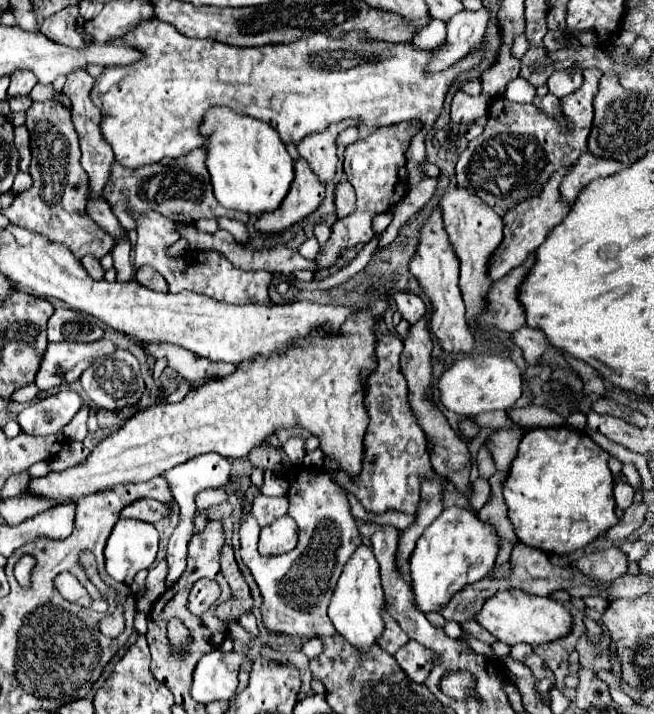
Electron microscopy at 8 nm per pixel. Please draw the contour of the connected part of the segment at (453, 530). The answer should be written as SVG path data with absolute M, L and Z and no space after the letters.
M447 507L441 515L423 531L417 547L409 559L411 587L415 591L415 603L419 611L439 611L455 591L467 583L475 583L491 573L499 555L499 541L495 527L481 521L475 511L461 507Z

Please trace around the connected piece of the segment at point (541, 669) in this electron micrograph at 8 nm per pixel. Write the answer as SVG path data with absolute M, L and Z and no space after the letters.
M529 655L525 661L523 661L531 671L533 671L533 677L545 677L545 671L547 671L547 667L545 667L545 663L537 657L537 655Z

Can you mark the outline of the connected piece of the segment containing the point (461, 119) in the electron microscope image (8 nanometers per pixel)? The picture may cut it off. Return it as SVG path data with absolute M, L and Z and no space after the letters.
M457 91L451 103L451 121L453 123L475 123L479 117L487 115L491 97L481 93L477 97L471 97L463 91Z

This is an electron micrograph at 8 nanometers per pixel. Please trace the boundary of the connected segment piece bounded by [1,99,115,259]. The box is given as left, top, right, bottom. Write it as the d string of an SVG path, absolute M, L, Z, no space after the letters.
M47 99L33 103L27 111L27 121L31 133L31 167L29 175L33 177L33 187L15 197L9 209L1 213L9 221L27 231L47 237L51 243L65 245L77 259L93 255L101 259L113 249L113 239L105 231L97 231L89 217L85 215L85 195L87 195L87 175L79 163L81 151L77 133L71 123L71 111L57 99Z

